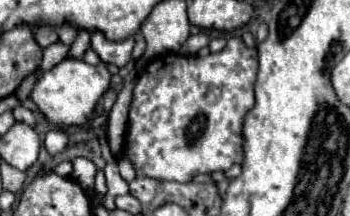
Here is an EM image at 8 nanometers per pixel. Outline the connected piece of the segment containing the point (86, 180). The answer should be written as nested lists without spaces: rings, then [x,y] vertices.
[[[76,157],[74,161],[74,173],[72,177],[84,187],[84,189],[90,189],[94,185],[94,175],[96,175],[96,165],[84,157]]]

